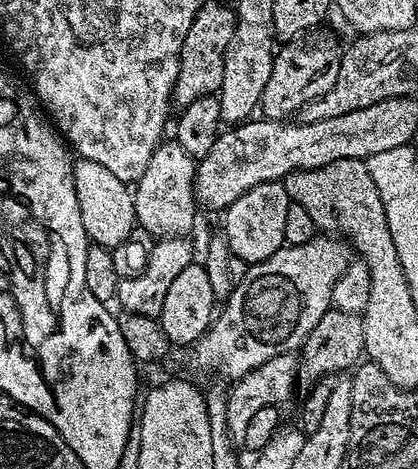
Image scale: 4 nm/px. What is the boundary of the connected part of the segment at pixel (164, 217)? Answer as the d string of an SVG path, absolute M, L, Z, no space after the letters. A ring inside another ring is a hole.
M162 142L151 154L143 178L133 188L133 201L138 225L154 238L190 235L197 220L199 205L193 193L193 180L197 176L198 161L194 160L183 146L175 142Z

